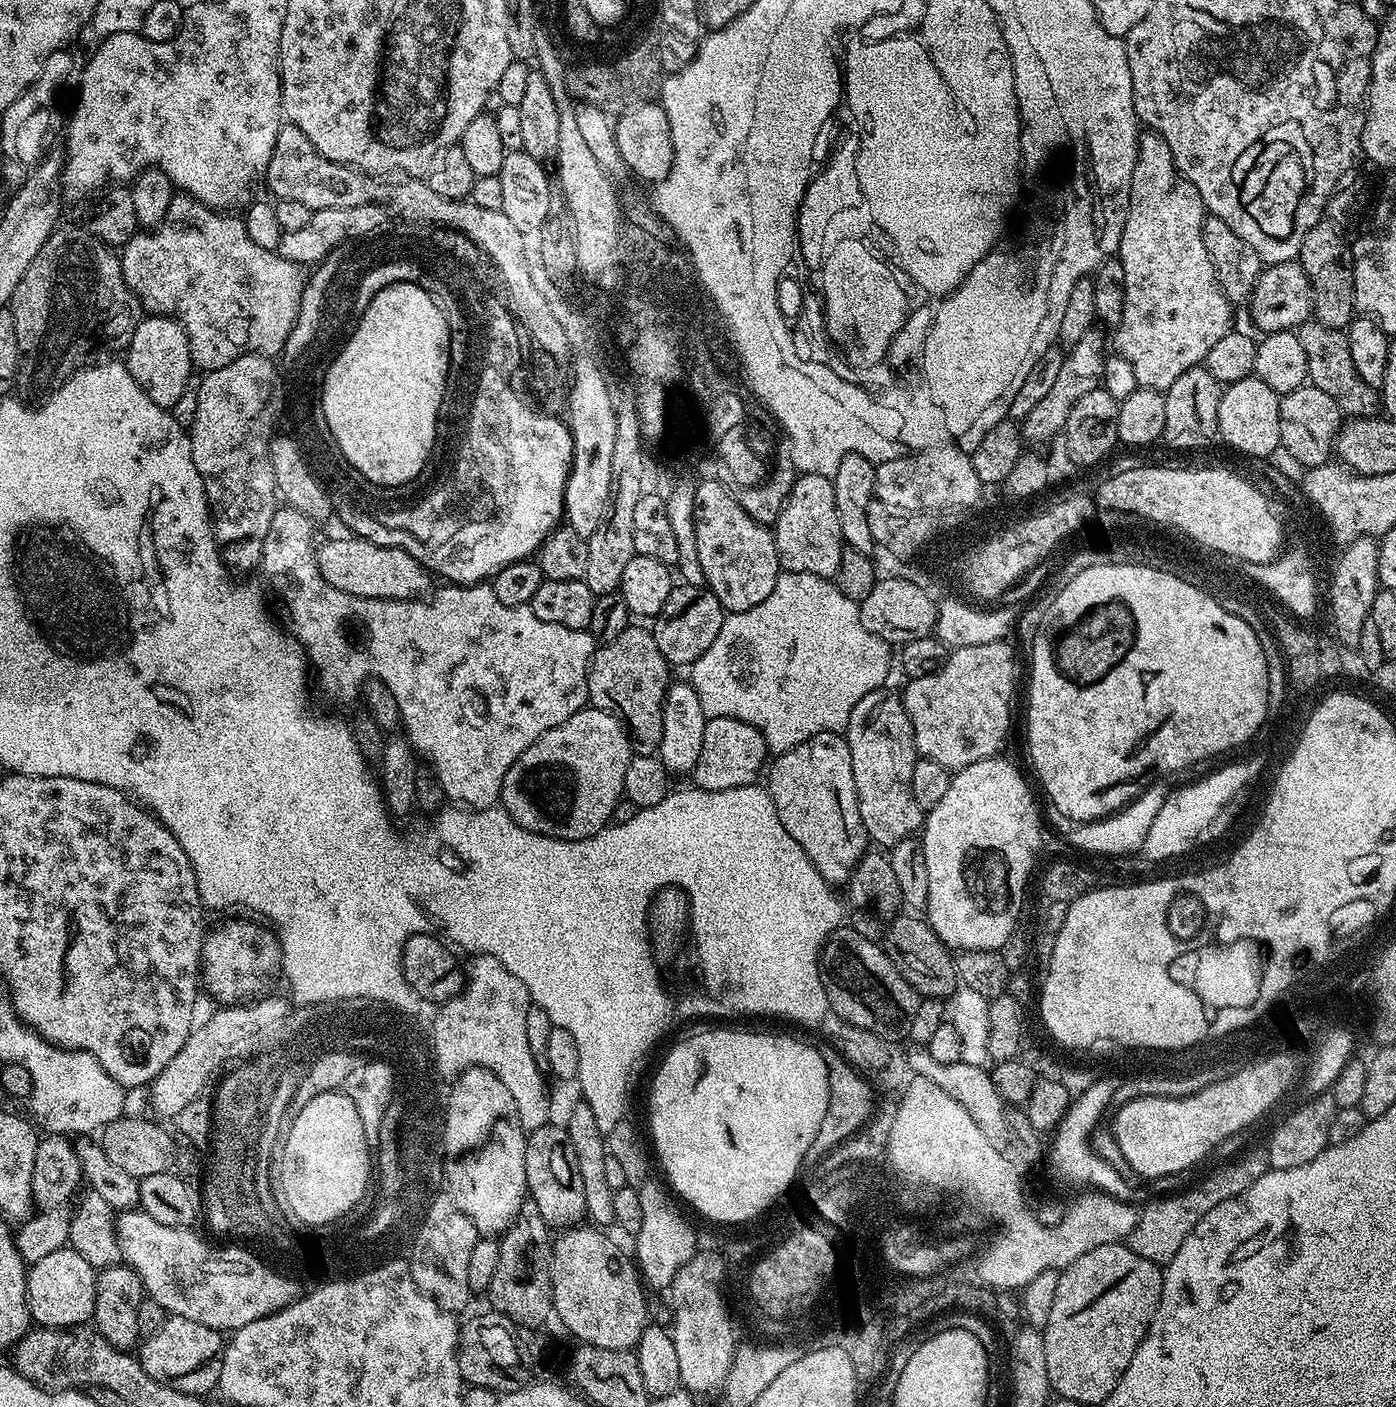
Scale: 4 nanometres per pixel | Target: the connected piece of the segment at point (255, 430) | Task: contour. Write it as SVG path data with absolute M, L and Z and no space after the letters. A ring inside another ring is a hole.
M247 352L234 362L207 373L203 377L205 380L196 388L198 410L194 414L190 429L192 457L206 490L212 517L212 535L216 537L225 568L232 574L248 572L255 564L257 567L261 563L266 530L270 530L270 522L278 507L274 466L271 465L267 443L272 422L276 418L277 405L280 404L277 379L281 369L272 364L275 363L267 356L261 356L258 352Z

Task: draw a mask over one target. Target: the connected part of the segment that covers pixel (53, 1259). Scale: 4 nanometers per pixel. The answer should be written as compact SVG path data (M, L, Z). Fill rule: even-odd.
M71 1246L54 1250L28 1268L28 1314L41 1328L74 1328L92 1320L96 1305L96 1273Z

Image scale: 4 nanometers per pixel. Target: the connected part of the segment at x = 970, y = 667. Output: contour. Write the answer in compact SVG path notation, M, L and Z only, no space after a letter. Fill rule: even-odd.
M986 642L982 646L957 648L936 672L909 679L902 688L904 709L912 723L917 753L949 770L959 770L979 760L995 757L1012 724L1012 699L1016 696L1016 656L1008 642Z

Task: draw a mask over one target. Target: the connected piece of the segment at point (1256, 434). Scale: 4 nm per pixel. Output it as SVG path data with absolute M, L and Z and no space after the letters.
M1255 374L1227 385L1220 393L1218 406L1219 439L1224 439L1238 454L1271 457L1271 452L1280 448L1279 409L1280 396Z

